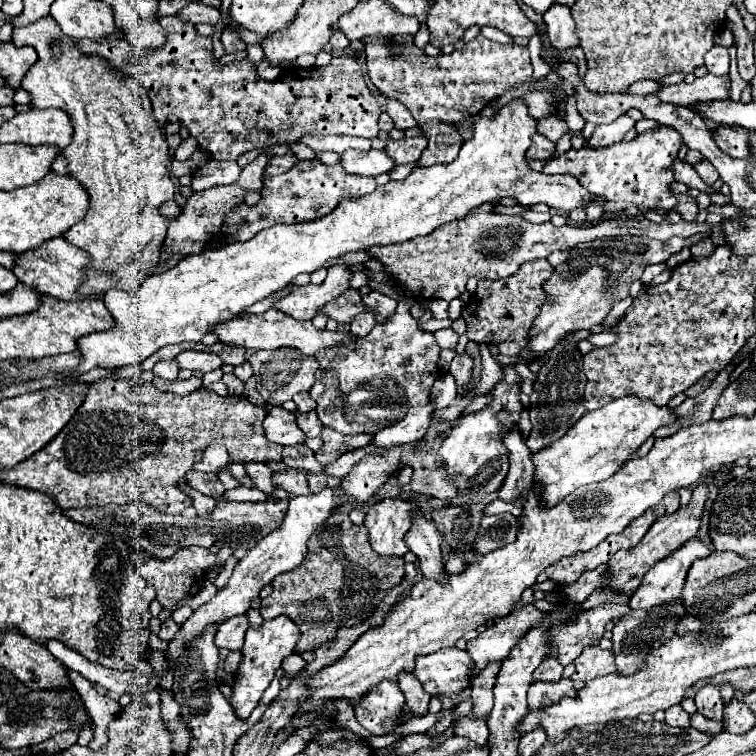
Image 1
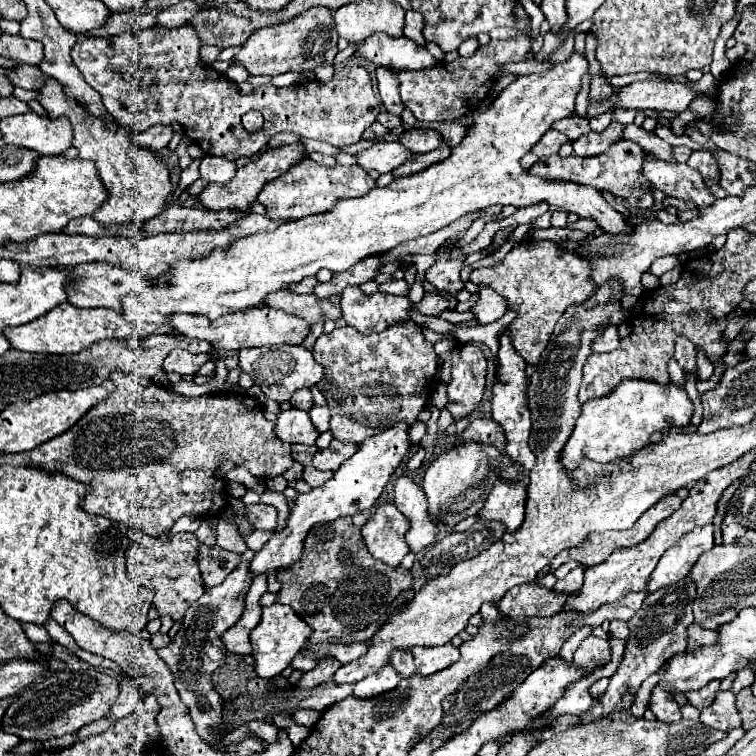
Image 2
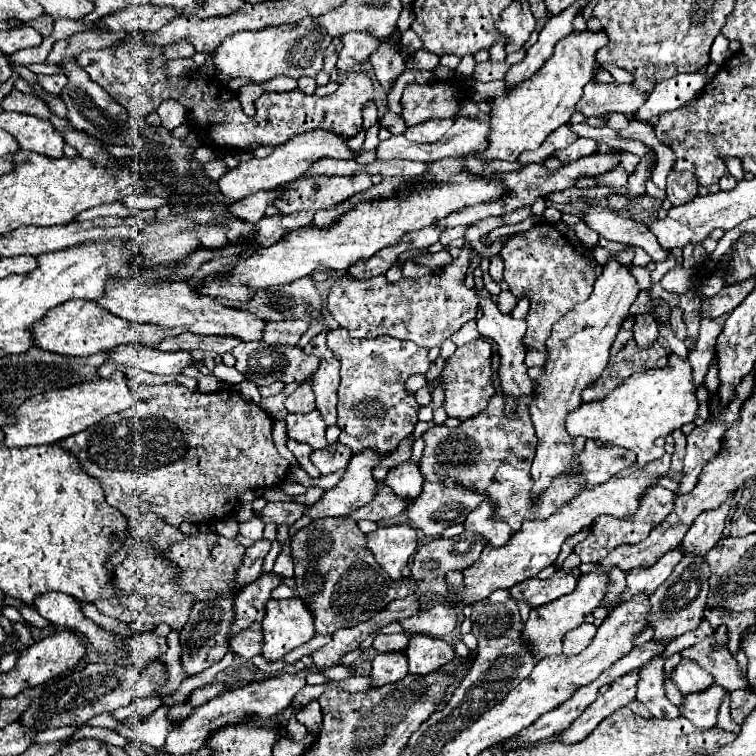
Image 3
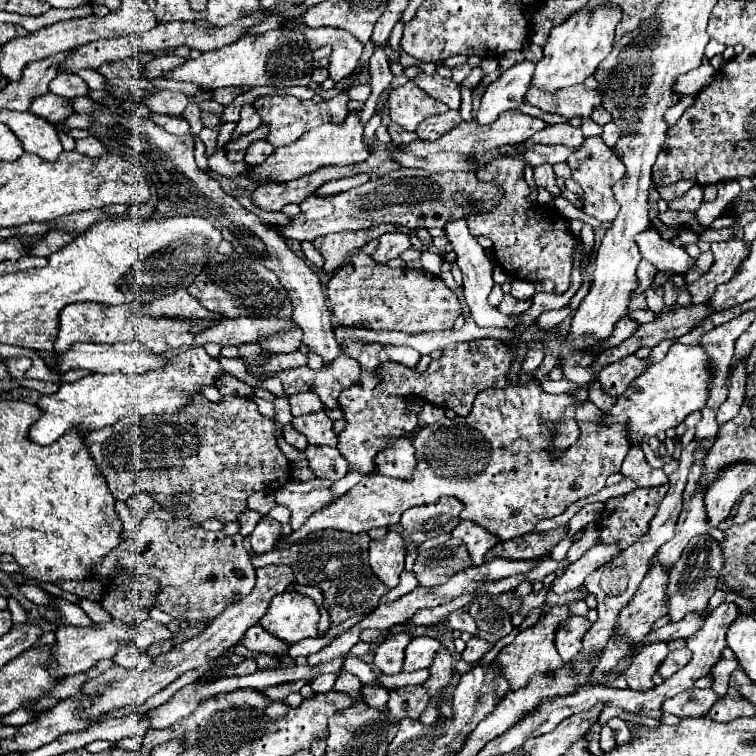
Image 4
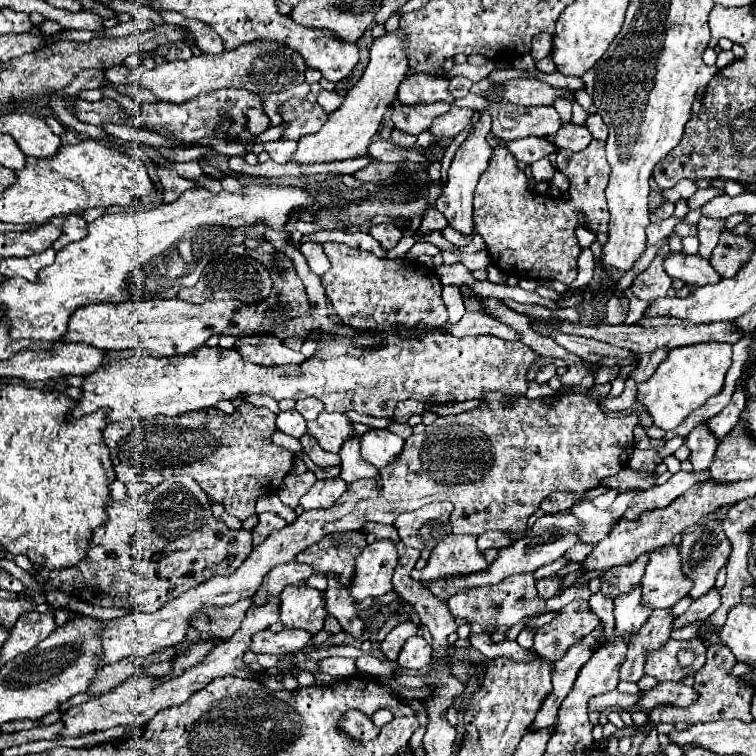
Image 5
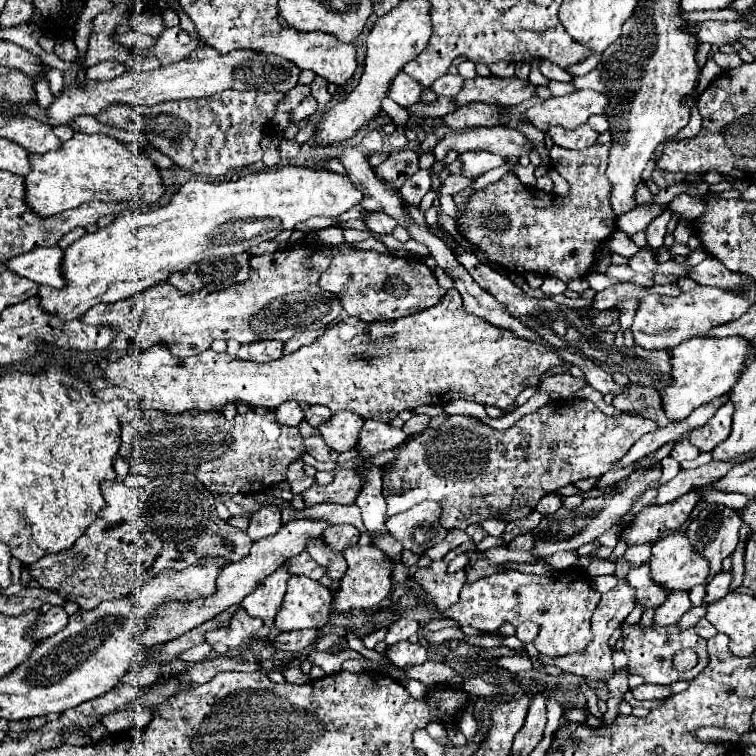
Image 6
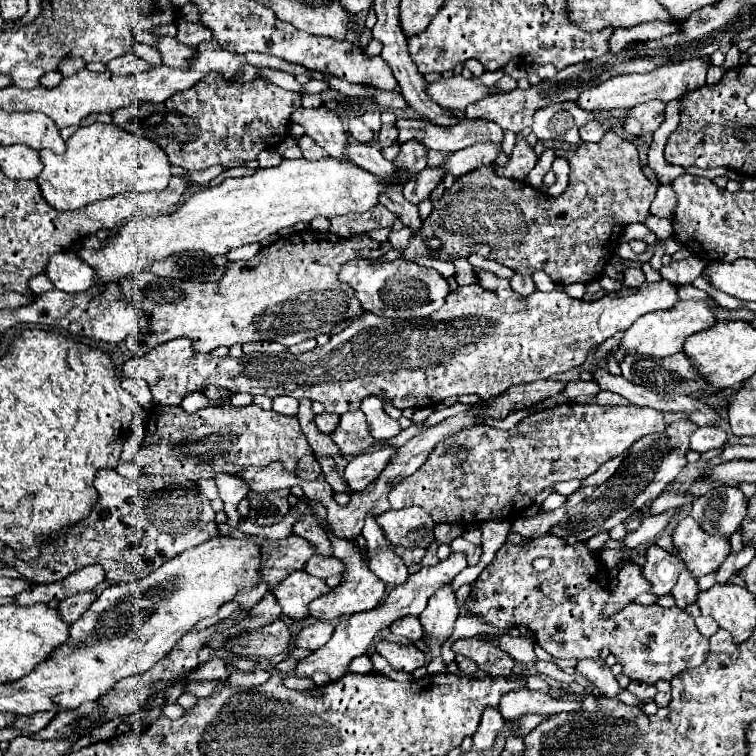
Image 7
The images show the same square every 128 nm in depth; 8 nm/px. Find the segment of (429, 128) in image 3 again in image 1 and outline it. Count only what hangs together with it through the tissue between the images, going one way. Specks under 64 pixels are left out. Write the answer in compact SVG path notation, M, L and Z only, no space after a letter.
M404 138L404 140L388 140L384 146L386 156L394 160L394 166L410 164L420 158L424 152L424 144L428 144L426 138Z

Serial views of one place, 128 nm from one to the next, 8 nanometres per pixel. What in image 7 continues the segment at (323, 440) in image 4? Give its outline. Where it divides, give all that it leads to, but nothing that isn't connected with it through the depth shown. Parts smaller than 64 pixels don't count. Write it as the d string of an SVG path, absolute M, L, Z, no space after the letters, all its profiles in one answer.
M362 410L342 414L330 438L334 440L334 444L340 448L344 456L356 456L372 450L374 446L374 440L372 440L372 434L368 432L366 416Z

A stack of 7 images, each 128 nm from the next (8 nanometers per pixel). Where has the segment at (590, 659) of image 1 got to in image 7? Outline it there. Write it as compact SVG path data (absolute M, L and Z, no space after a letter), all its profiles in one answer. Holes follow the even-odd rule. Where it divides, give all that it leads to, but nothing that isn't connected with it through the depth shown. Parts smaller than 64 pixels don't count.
M546 534L524 544L506 542L474 582L464 608L500 630L520 624L528 626L536 644L554 658L596 658L608 646L622 664L624 674L646 684L672 680L682 670L696 668L706 660L710 652L708 638L698 632L694 618L684 610L630 604L612 620L604 620L600 608L604 608L608 592L606 568L598 556L592 556L586 544L568 546ZM538 556L550 556L554 564L546 572L538 572L532 566Z

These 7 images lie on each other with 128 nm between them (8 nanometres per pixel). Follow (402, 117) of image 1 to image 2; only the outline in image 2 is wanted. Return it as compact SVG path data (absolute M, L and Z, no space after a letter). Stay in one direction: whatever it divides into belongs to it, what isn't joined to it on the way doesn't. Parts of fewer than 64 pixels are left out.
M378 66L378 68L376 68L376 78L378 78L378 90L380 90L380 98L382 98L384 108L386 108L388 112L396 114L396 116L402 116L404 104L402 104L400 94L398 94L396 74L394 74L390 68Z

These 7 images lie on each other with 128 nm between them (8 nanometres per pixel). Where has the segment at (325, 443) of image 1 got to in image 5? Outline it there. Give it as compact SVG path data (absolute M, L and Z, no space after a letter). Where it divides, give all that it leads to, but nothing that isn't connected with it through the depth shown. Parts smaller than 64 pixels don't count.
M302 436L300 438L302 448L306 450L306 454L310 456L310 460L318 466L318 468L330 468L330 466L340 466L340 456L332 454L332 452L324 452L316 440L312 440L312 436Z

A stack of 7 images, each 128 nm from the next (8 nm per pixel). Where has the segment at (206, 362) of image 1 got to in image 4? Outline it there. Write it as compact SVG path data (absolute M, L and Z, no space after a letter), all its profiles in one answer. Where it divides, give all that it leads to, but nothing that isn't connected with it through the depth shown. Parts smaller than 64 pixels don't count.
M74 344L60 356L64 356L64 368L60 368L60 372L70 368L86 368L100 374L124 372L132 376L146 370L158 370L168 364L164 354L148 352L136 344Z

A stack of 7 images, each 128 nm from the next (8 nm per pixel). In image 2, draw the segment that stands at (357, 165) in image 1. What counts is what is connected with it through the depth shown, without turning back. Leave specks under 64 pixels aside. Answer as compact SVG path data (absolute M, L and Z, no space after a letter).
M380 142L356 154L356 164L366 172L378 170L380 174L386 174L400 166L408 156L412 156L412 152L404 152L404 148L400 148L400 142Z

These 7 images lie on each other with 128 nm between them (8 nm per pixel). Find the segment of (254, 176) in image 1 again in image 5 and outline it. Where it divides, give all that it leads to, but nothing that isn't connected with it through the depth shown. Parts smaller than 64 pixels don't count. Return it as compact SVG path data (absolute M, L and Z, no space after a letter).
M400 32L384 34L382 38L374 40L370 48L370 62L364 70L364 76L348 90L344 104L330 114L328 122L318 132L298 140L298 148L292 154L290 162L322 164L366 156L372 136L378 132L384 114L390 110L390 104L396 98L398 86L404 80L406 70L408 60L404 60L404 40L400 40Z

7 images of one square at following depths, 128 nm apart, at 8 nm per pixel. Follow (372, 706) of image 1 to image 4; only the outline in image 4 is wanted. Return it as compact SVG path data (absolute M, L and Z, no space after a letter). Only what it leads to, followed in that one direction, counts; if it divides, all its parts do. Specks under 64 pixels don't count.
M406 632L390 634L378 646L378 650L374 654L374 664L384 674L400 674L402 672L402 662L404 662L404 650L406 650L410 640L412 640L412 636L406 634Z

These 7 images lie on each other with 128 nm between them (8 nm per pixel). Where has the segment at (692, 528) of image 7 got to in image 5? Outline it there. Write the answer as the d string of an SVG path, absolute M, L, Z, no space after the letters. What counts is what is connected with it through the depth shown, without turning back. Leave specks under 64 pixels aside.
M674 544L650 552L640 588L642 604L648 608L670 608L688 594L692 584L680 576L680 554Z

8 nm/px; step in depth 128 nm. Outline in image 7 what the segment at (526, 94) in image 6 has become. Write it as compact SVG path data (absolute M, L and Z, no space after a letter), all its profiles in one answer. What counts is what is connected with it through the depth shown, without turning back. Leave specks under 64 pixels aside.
M454 74L452 78L442 78L434 84L428 84L428 96L432 96L432 100L444 110L464 110L468 104L496 92L496 86L484 86L478 78L468 80L462 74Z

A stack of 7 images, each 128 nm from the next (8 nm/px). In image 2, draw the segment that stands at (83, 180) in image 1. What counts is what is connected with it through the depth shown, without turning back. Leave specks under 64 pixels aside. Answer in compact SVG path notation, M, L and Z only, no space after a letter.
M50 78L44 82L42 88L38 88L38 102L44 106L50 118L66 116L74 128L74 142L72 146L78 150L80 160L92 160L96 164L98 176L108 192L108 198L104 204L92 214L94 220L104 224L106 228L112 228L110 224L118 224L120 230L114 236L126 236L126 238L144 238L144 224L162 214L164 202L172 192L170 184L170 172L168 164L160 160L152 150L142 148L136 144L136 136L140 132L134 132L126 126L116 126L114 130L108 126L108 120L102 120L100 116L94 116L84 108L82 102L68 98L64 94L64 88L58 80Z

